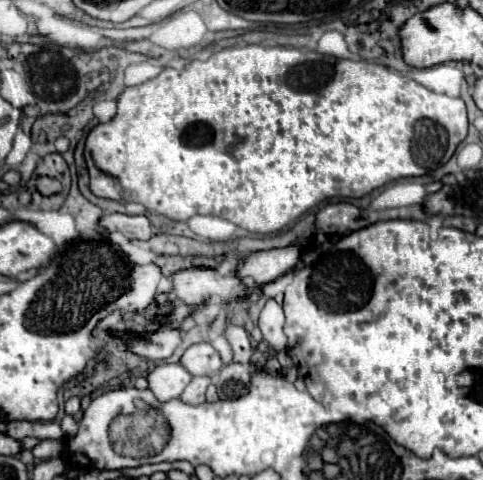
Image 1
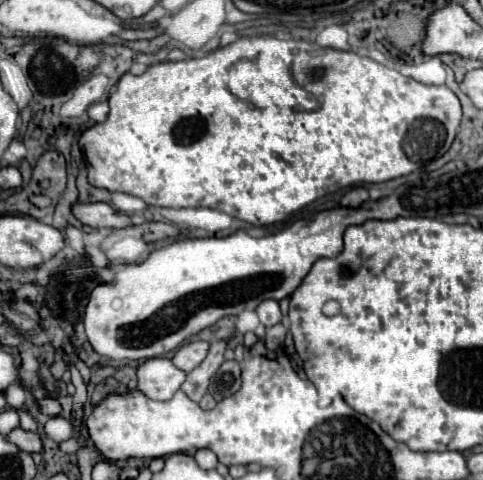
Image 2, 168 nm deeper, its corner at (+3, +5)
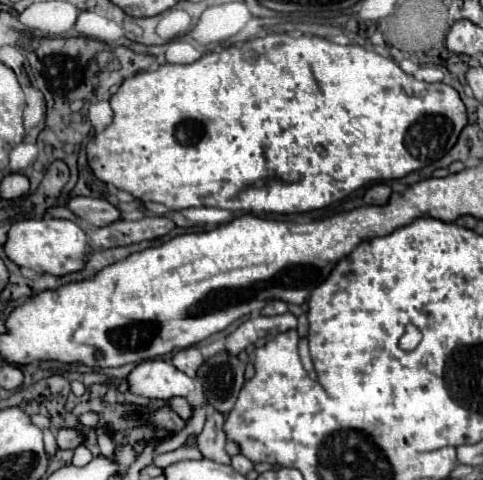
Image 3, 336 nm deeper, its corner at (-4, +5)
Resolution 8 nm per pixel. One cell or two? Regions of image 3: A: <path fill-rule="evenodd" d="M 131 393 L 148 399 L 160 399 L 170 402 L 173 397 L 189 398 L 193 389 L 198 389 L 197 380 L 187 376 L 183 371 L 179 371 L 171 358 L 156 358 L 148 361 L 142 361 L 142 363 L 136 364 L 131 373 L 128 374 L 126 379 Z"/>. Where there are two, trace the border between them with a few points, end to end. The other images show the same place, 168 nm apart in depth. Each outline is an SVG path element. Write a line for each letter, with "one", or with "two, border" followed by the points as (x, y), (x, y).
A: one

